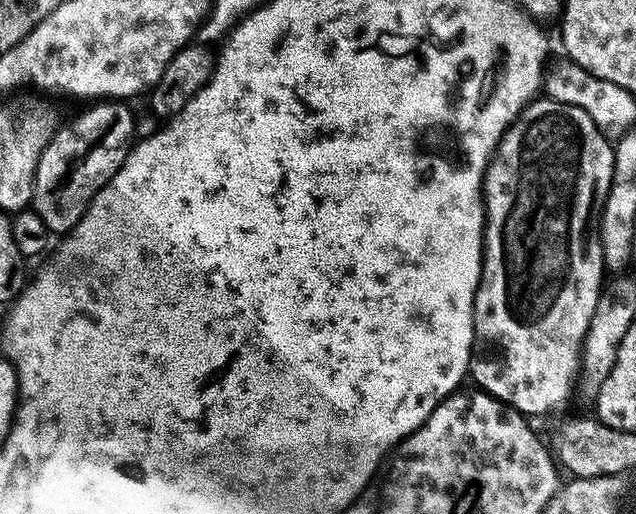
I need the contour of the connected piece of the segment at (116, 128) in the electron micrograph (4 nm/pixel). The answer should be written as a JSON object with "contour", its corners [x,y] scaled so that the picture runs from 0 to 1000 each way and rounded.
{"contour":[[[170,198],[146,200],[143,206],[134,208],[124,222],[115,224],[105,237],[97,239],[82,265],[82,272],[66,292],[66,307],[57,325],[57,352],[53,354],[53,370],[50,372],[49,403],[66,424],[66,432],[72,432],[72,440],[85,455],[105,455],[112,451],[115,440],[129,424],[129,416],[135,416],[138,395],[148,385],[148,377],[154,377],[154,370],[160,370],[160,362],[167,362],[167,354],[173,354],[173,346],[179,346],[179,339],[192,323],[192,315],[201,304],[201,290],[206,288],[211,278],[211,263],[208,265],[208,255],[212,253],[214,241],[208,235],[206,214],[195,202],[164,200]]]}

